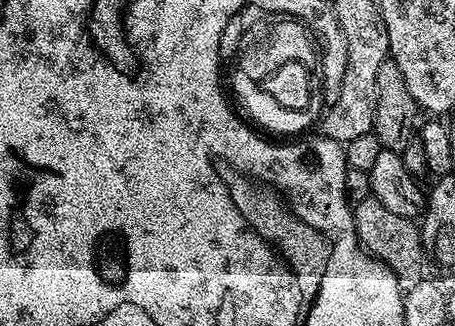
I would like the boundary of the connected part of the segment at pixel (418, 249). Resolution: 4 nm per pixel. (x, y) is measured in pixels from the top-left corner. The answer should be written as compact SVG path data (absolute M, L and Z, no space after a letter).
M372 196L353 206L353 219L357 239L364 246L365 251L371 257L379 259L396 276L402 291L413 290L415 284L426 281L427 255L425 245L421 243L420 225L414 219L395 216L395 212L383 208L383 204L379 204L379 200Z

